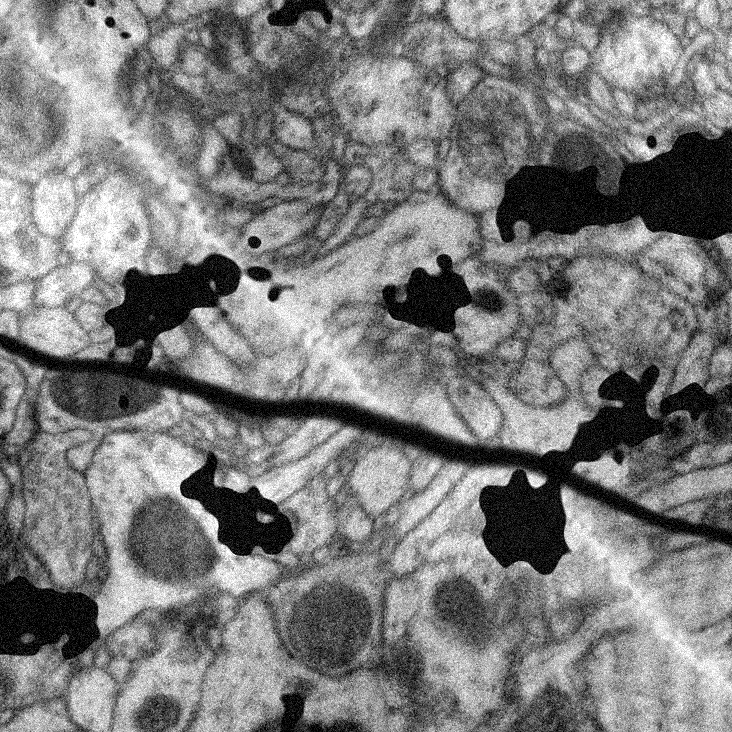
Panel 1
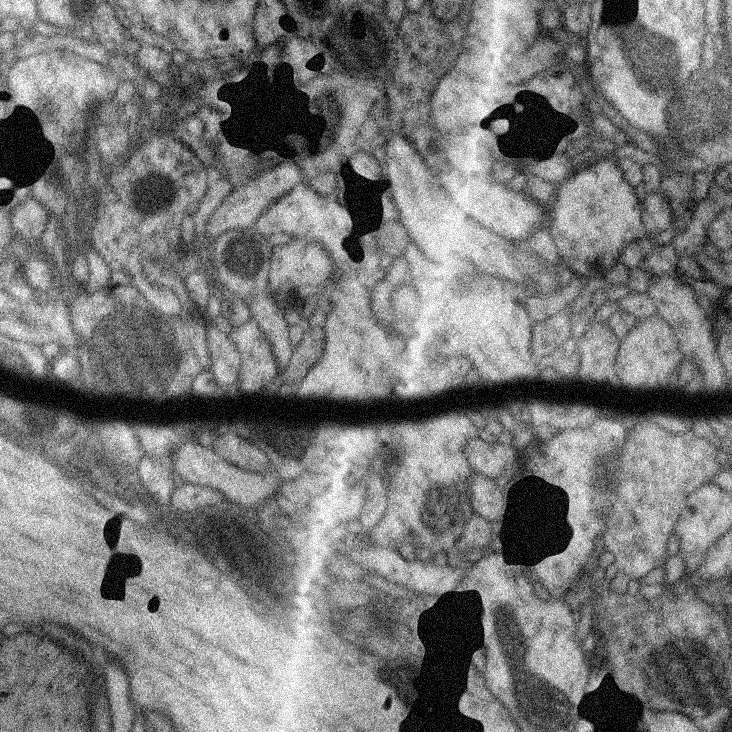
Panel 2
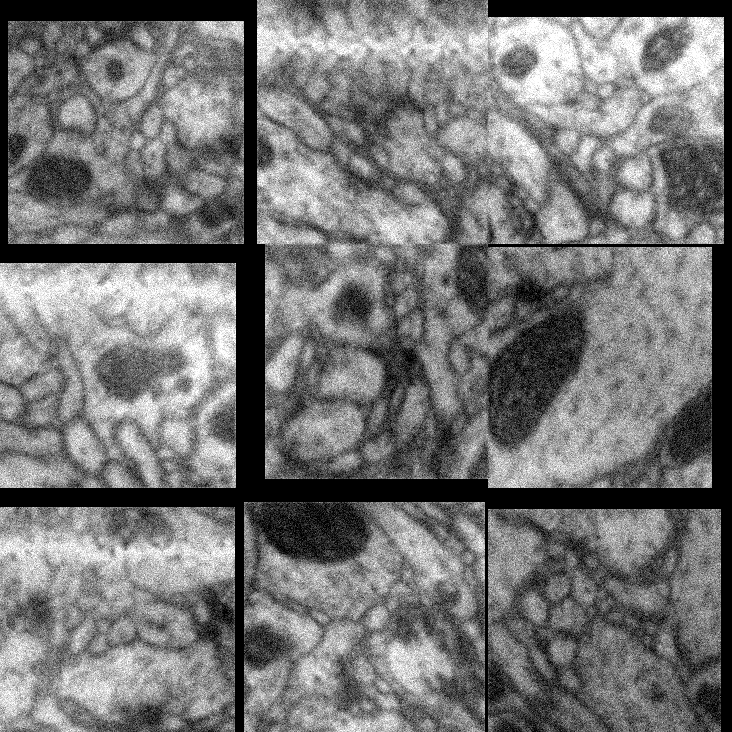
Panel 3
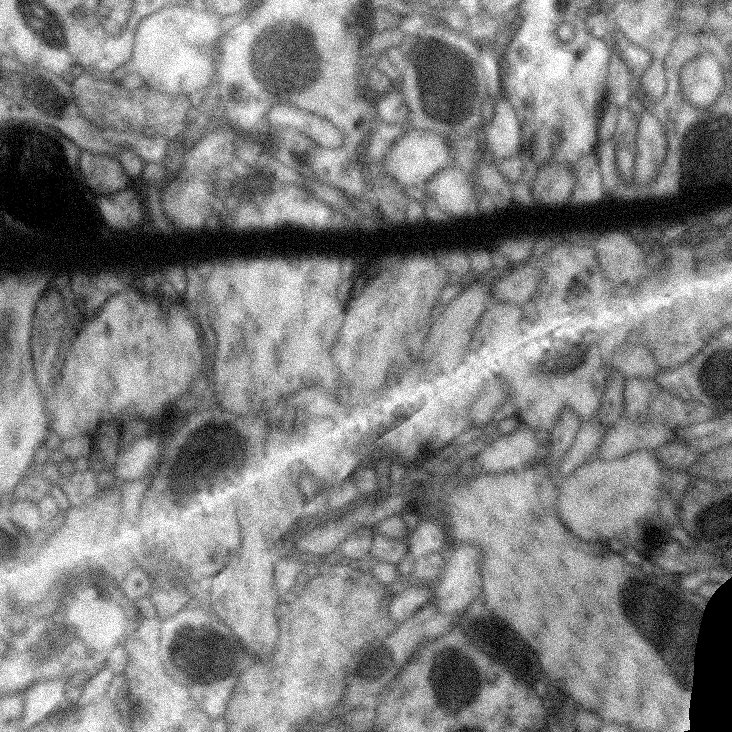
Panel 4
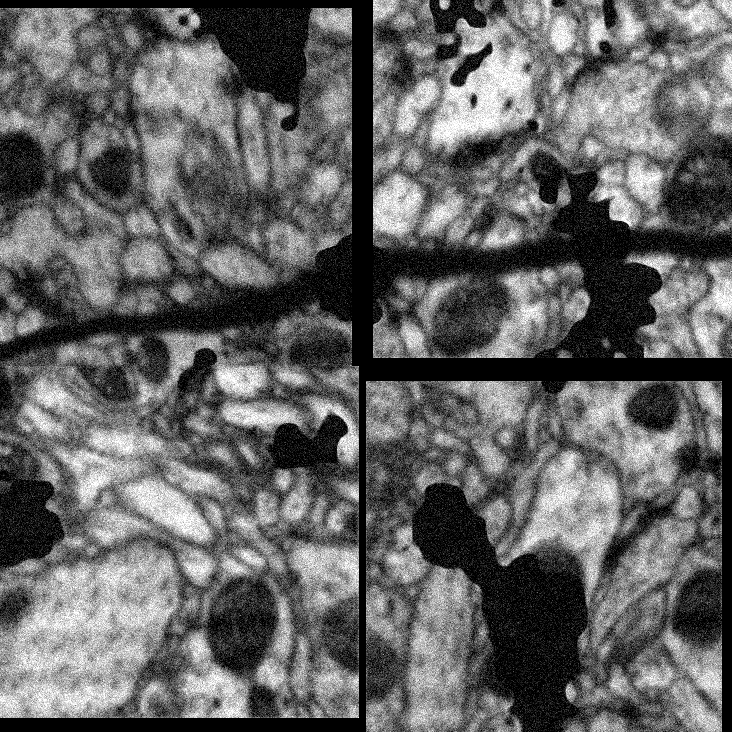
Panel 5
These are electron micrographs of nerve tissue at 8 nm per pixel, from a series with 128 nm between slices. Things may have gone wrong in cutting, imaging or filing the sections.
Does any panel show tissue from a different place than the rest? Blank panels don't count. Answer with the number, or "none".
none

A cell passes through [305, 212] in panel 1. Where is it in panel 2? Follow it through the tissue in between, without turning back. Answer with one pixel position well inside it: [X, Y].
[513, 216]

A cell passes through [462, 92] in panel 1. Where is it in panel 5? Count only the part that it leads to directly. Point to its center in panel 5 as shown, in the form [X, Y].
[254, 142]

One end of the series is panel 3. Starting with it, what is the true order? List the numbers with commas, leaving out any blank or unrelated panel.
3, 4, 5, 1, 2

